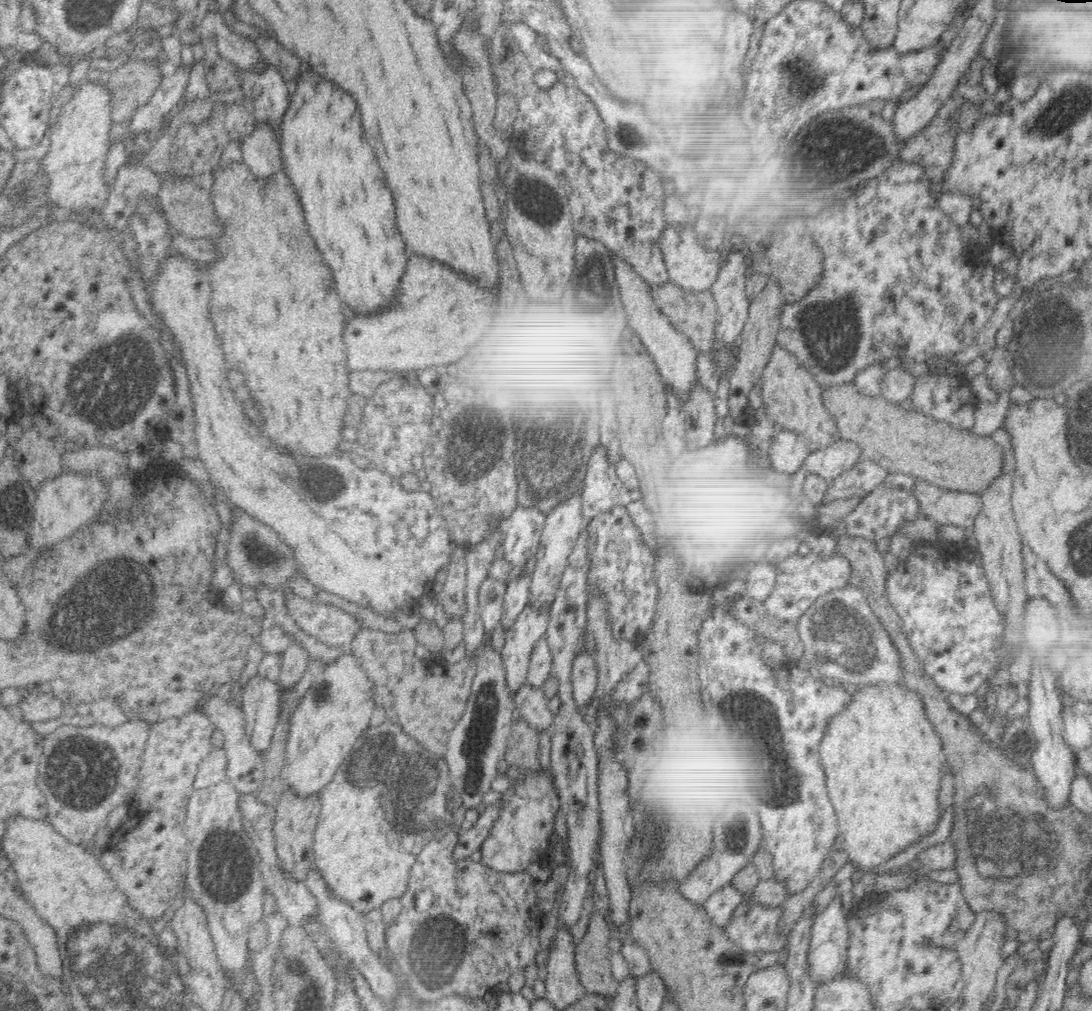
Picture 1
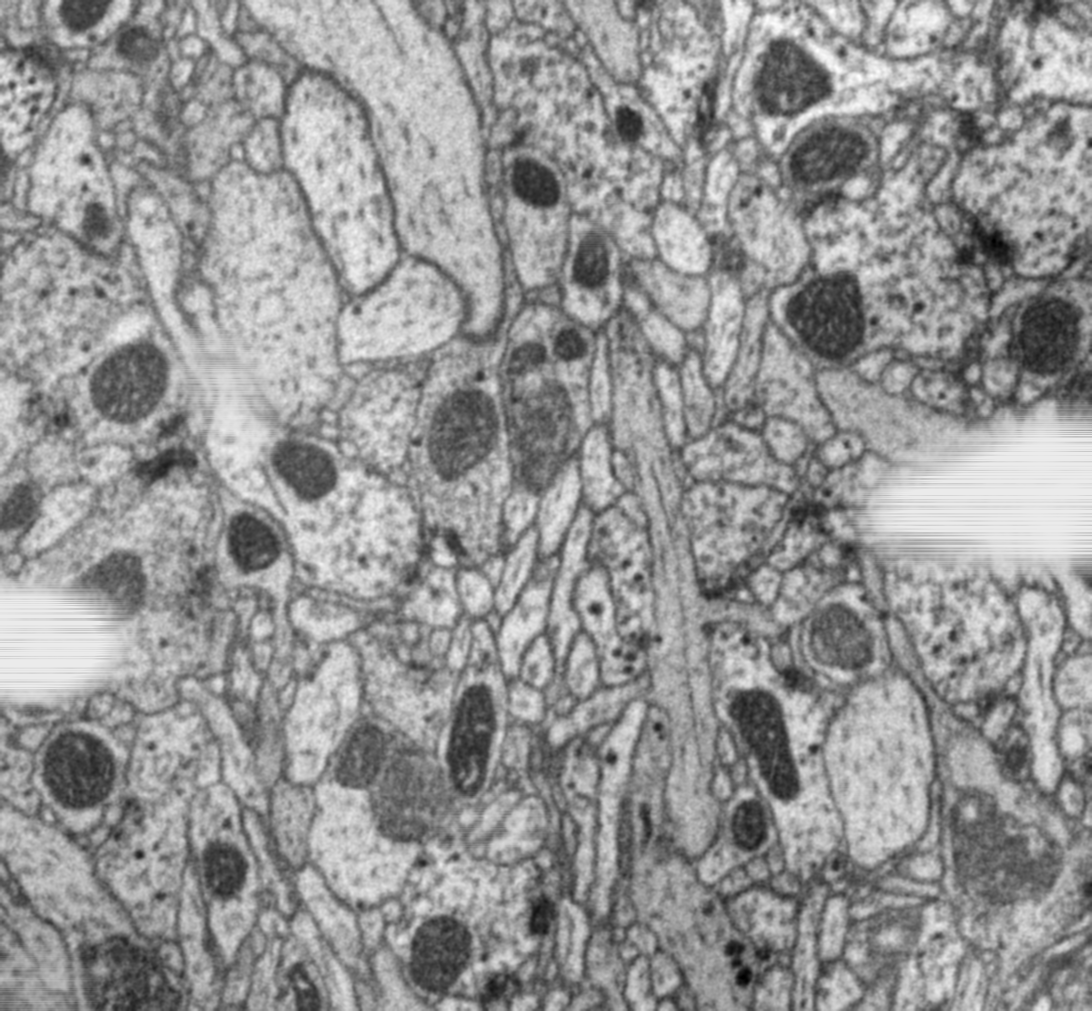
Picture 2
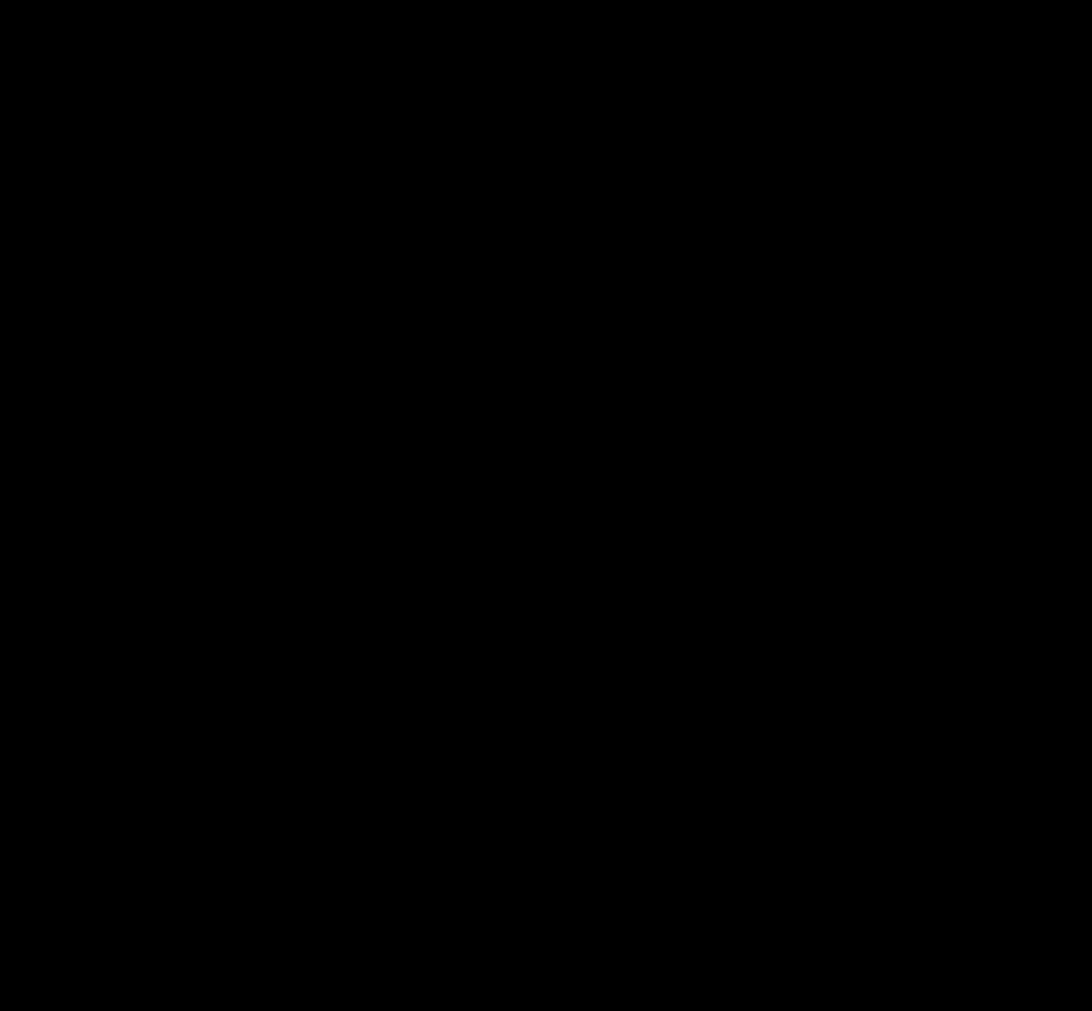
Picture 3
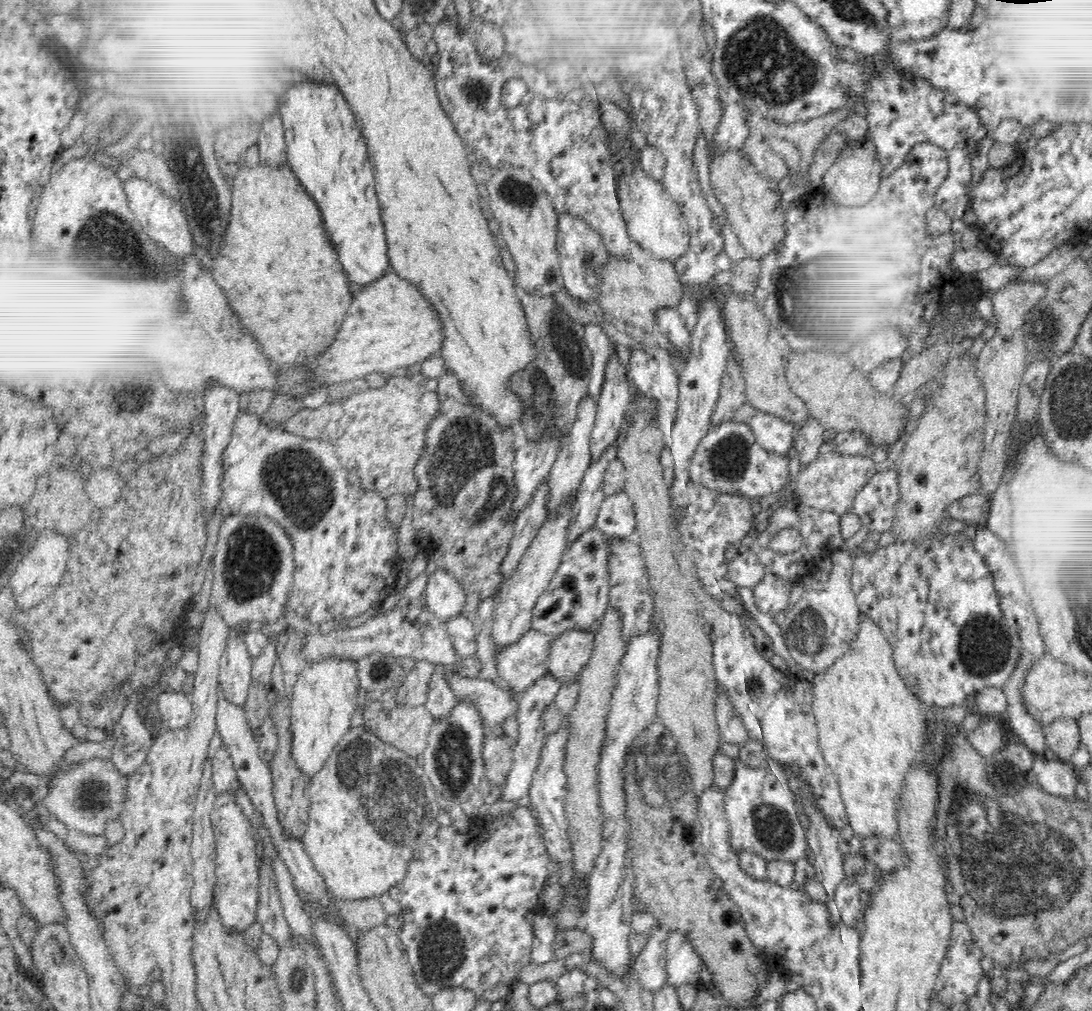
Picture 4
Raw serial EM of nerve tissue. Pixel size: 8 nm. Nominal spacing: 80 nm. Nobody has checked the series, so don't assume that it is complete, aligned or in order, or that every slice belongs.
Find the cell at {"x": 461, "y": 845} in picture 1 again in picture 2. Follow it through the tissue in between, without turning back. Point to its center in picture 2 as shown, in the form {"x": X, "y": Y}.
{"x": 492, "y": 816}

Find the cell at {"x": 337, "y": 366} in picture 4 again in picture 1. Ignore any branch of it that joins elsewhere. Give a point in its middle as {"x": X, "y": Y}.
{"x": 440, "y": 315}

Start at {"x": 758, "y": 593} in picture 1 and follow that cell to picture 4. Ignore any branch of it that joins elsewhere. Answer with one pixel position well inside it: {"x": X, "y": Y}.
{"x": 745, "y": 570}

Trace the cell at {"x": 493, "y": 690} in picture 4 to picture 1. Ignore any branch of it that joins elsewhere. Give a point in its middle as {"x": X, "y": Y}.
{"x": 534, "y": 707}

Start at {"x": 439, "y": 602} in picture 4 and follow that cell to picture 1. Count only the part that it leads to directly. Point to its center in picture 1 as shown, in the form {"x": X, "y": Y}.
{"x": 491, "y": 593}

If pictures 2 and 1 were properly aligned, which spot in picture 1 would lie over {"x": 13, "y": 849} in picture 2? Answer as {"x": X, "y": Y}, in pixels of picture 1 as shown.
{"x": 12, "y": 847}

